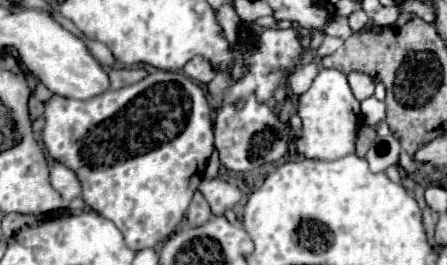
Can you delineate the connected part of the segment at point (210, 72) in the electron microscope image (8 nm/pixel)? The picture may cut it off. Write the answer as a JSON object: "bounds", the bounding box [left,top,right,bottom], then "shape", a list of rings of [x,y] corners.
{"bounds":[183,55,217,83],"shape":[[[201,55],[193,57],[193,59],[183,67],[183,71],[185,71],[185,75],[193,77],[193,79],[199,81],[199,83],[209,83],[209,81],[217,75],[217,67],[215,67],[211,61],[207,61],[205,57],[201,57]]]}

